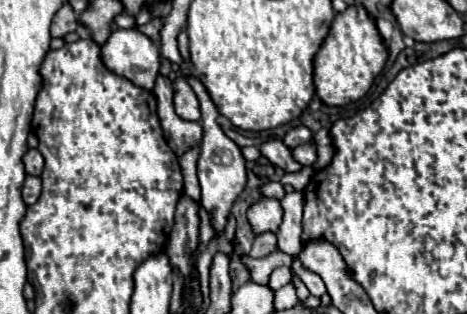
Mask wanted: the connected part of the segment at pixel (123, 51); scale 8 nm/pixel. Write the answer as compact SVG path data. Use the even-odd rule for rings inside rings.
M115 29L101 47L101 57L113 73L137 83L137 87L153 89L161 67L161 51L141 31Z

